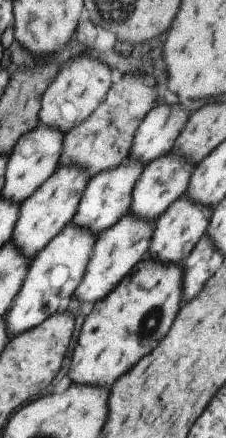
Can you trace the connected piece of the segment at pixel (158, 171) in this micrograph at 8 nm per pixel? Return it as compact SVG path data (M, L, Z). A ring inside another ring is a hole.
M170 152L150 160L143 167L142 173L134 184L128 212L147 219L149 222L154 221L175 199L186 193L194 168L195 165L184 156L177 156Z

